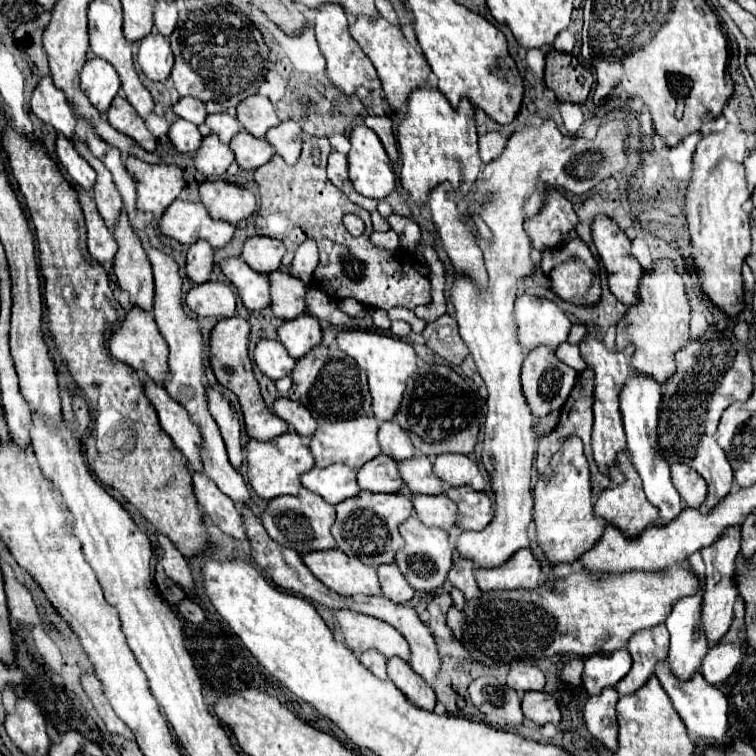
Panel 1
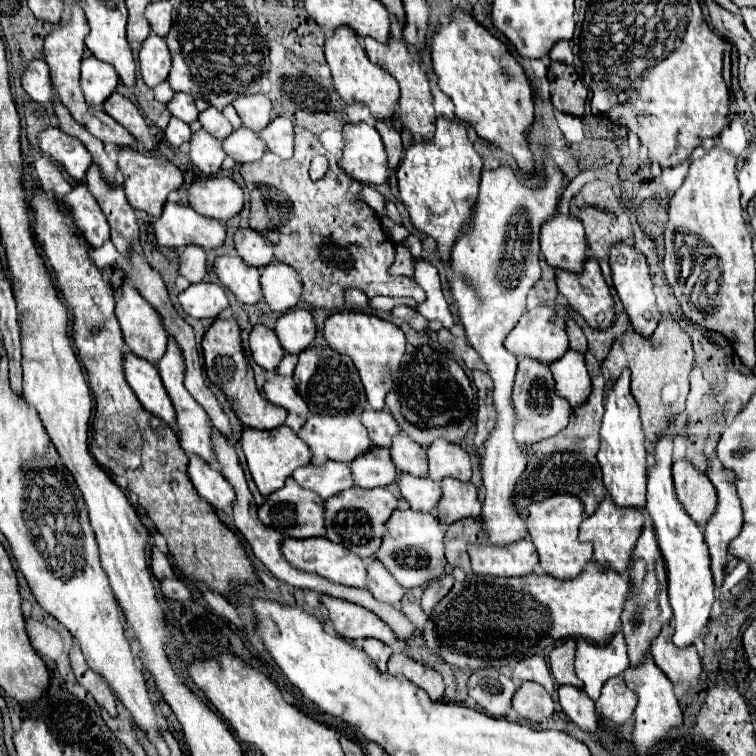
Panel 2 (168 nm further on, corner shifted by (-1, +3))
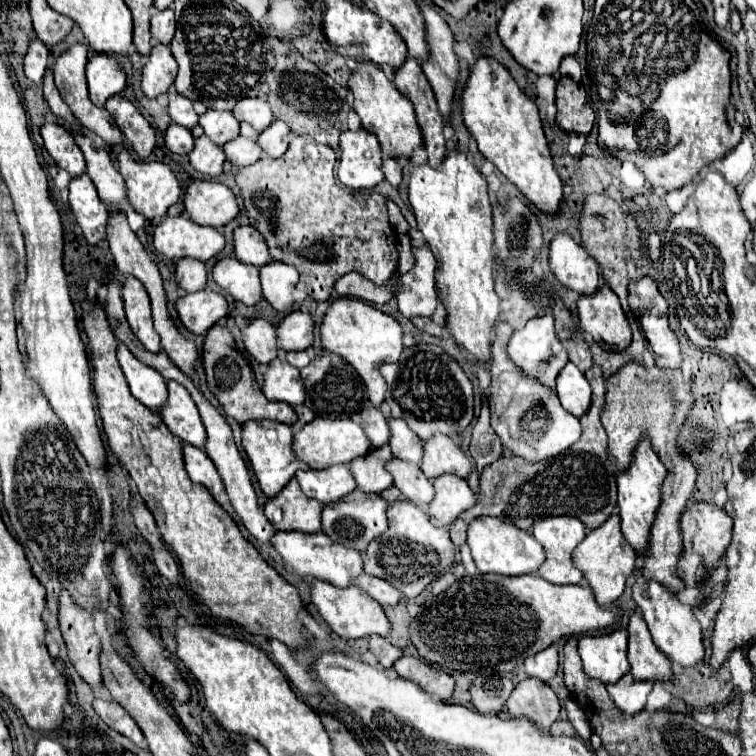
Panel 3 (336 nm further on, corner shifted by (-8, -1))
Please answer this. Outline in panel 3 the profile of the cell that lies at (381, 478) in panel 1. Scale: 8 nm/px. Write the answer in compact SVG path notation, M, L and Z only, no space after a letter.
M386 444L382 448L376 448L376 450L368 452L366 456L362 456L358 460L352 460L350 470L354 474L356 486L362 492L374 492L374 494L380 494L382 490L390 488L392 486L392 476L386 470L386 464L392 458L394 458L392 450Z

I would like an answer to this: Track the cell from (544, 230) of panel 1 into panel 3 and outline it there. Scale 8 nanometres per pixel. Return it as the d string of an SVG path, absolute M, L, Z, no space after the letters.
M556 234L550 242L550 270L570 290L592 294L598 290L598 264L570 234Z

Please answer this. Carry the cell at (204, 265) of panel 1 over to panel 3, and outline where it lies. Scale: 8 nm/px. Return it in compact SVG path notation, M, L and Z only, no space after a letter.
M180 258L176 264L176 282L186 292L198 292L206 286L206 266L196 258Z

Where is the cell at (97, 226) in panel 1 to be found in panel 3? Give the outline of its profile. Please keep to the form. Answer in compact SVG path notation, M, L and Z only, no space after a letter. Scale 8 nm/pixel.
M78 176L70 182L70 208L80 224L84 238L90 246L98 246L106 240L106 224L108 224L108 208L98 200L94 192L94 184L90 176Z

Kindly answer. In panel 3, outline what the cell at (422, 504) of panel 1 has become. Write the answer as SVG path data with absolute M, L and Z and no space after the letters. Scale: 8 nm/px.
M398 458L390 460L388 472L394 476L394 486L416 506L428 508L434 500L434 486L432 480L424 476L424 472L410 462L402 462Z

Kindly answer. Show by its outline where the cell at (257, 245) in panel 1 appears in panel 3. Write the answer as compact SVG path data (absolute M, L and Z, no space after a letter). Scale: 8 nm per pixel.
M238 226L234 230L234 252L236 258L244 264L252 264L258 268L270 264L268 246L252 226Z

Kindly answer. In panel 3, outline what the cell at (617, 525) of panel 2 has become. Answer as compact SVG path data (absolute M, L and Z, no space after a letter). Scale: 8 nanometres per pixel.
M612 514L602 526L590 530L586 534L586 538L572 552L572 560L584 572L584 578L588 580L588 584L594 588L598 604L614 602L624 592L626 580L632 574L632 570L634 570L636 556L638 556L638 552L622 536L620 516L618 514Z

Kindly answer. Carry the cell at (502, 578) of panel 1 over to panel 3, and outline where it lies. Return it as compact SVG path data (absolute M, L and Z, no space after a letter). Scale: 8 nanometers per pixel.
M480 516L468 524L468 546L472 552L474 564L482 574L488 574L488 572L504 574L504 576L532 574L546 560L544 548L534 536L530 536L528 532L512 524L502 522L500 518L492 518L492 516Z

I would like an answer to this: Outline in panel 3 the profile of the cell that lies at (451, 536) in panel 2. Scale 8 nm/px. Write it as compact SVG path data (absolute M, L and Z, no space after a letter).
M592 364L590 370L586 370L586 378L592 386L592 406L582 416L582 436L576 444L572 444L572 452L558 454L554 458L546 458L540 462L528 462L520 456L514 456L510 452L504 452L496 462L488 464L480 476L480 498L470 512L464 512L462 518L458 518L458 524L450 528L452 542L460 548L466 538L468 528L468 516L506 516L508 524L514 524L526 532L530 532L532 524L536 520L542 520L544 516L560 516L560 514L572 514L578 516L588 530L598 528L606 522L606 518L616 508L616 466L608 454L608 436L602 426L602 410L606 402L606 382L602 376L602 370L598 364Z

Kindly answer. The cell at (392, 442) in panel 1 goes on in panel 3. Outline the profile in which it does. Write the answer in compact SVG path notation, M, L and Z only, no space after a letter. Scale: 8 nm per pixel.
M364 408L362 410L362 426L364 426L364 432L370 438L374 448L388 444L390 426L388 426L388 420L384 418L384 414L378 408Z

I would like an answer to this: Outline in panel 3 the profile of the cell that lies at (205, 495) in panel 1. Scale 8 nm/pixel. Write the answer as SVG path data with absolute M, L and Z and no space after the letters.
M184 444L184 464L190 480L206 486L214 498L224 492L224 482L204 450Z

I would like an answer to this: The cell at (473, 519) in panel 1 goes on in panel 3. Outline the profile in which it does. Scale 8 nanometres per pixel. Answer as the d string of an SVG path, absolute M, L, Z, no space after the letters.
M450 474L450 476L438 476L434 480L434 502L428 508L428 516L432 524L438 526L450 526L458 520L458 516L466 510L470 510L478 502L478 494L474 494L466 480Z

